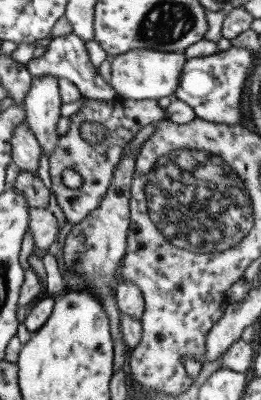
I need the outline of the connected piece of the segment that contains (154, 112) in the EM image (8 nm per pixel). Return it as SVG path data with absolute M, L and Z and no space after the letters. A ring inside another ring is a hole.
M117 96L109 101L85 100L83 105L67 118L66 133L57 138L56 144L48 155L51 191L63 212L65 222L75 225L83 217L87 217L89 212L94 211L107 189L113 170L122 156L123 148L141 127L164 117L164 110L157 104L157 100L126 100ZM86 121L98 123L104 131L104 136L93 145L89 145L80 134L81 124ZM63 169L73 169L81 177L79 187L70 189L61 182Z

